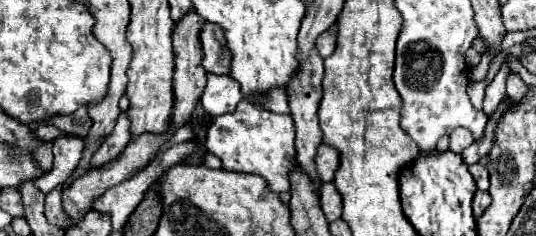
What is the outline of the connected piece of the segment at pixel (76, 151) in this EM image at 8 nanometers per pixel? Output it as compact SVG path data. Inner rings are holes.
M62 136L54 140L54 168L52 172L48 172L46 176L40 176L36 180L36 186L48 194L50 190L62 186L78 168L80 158L82 158L82 150L84 150L84 142L70 138L70 136Z

